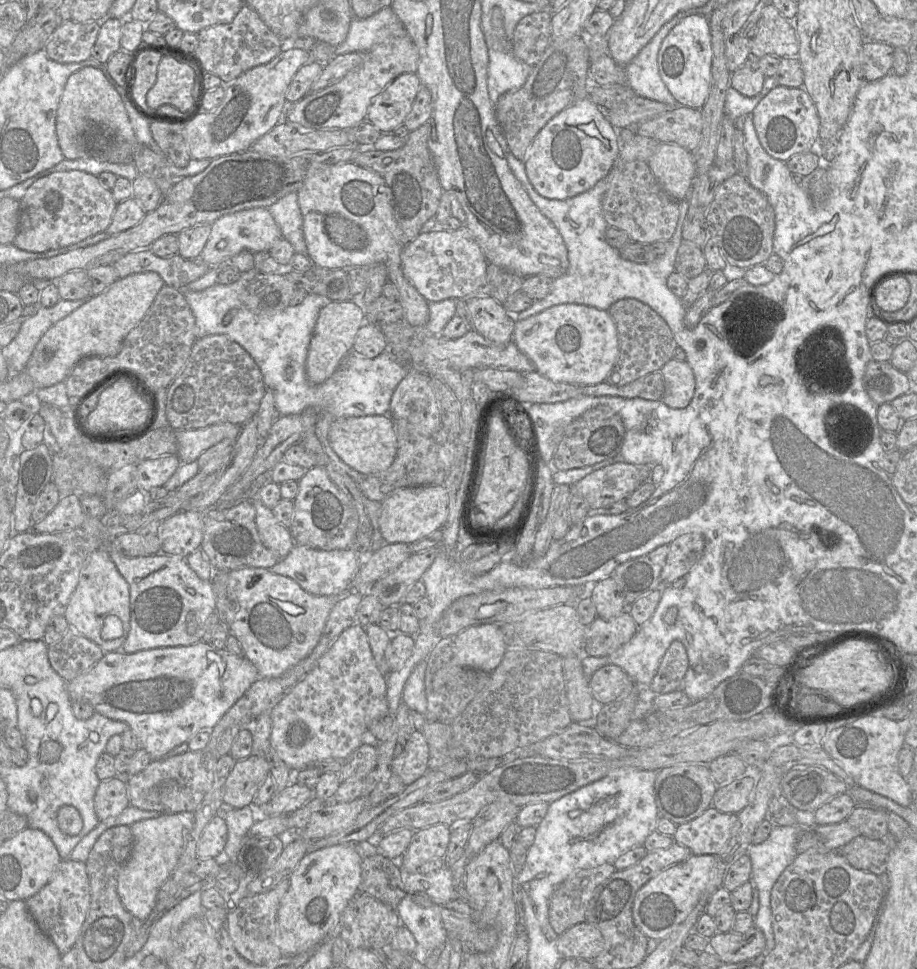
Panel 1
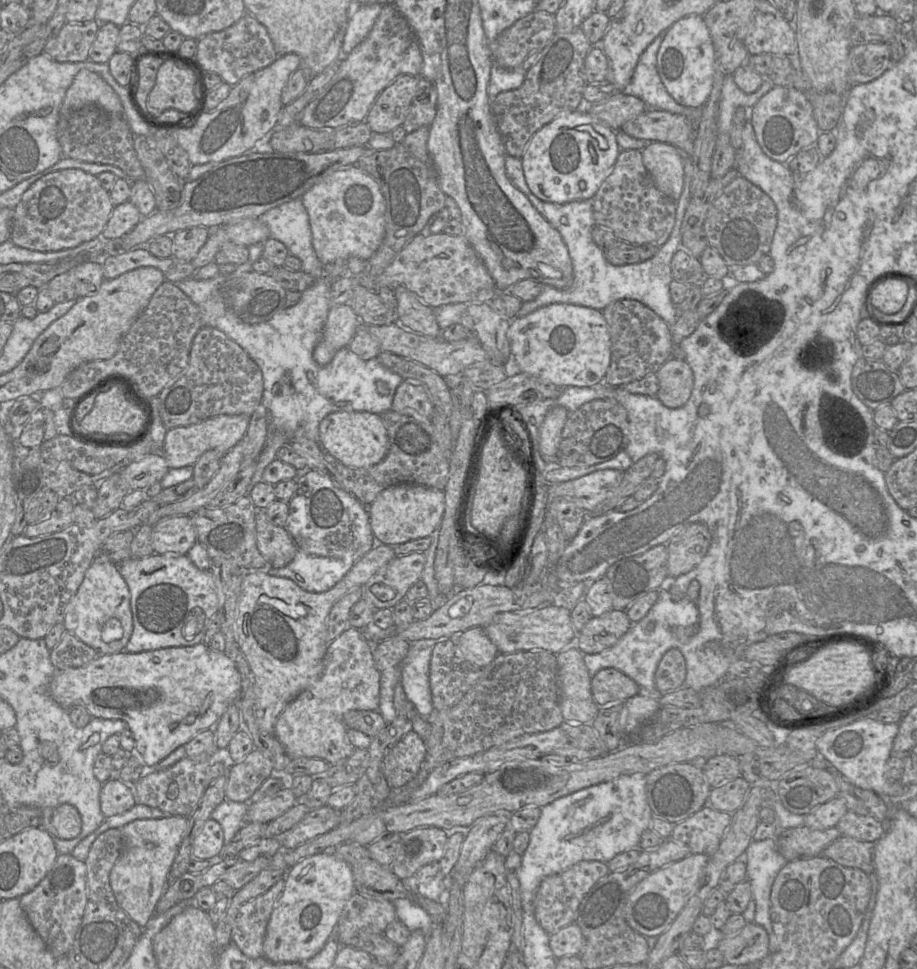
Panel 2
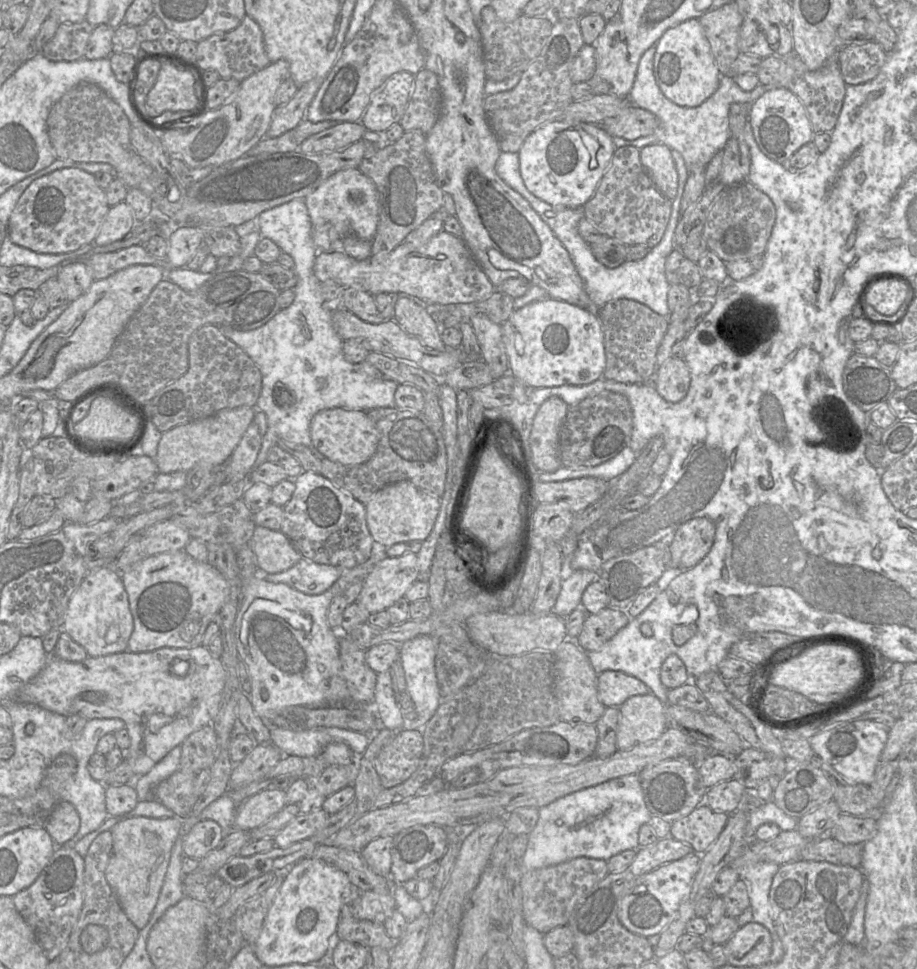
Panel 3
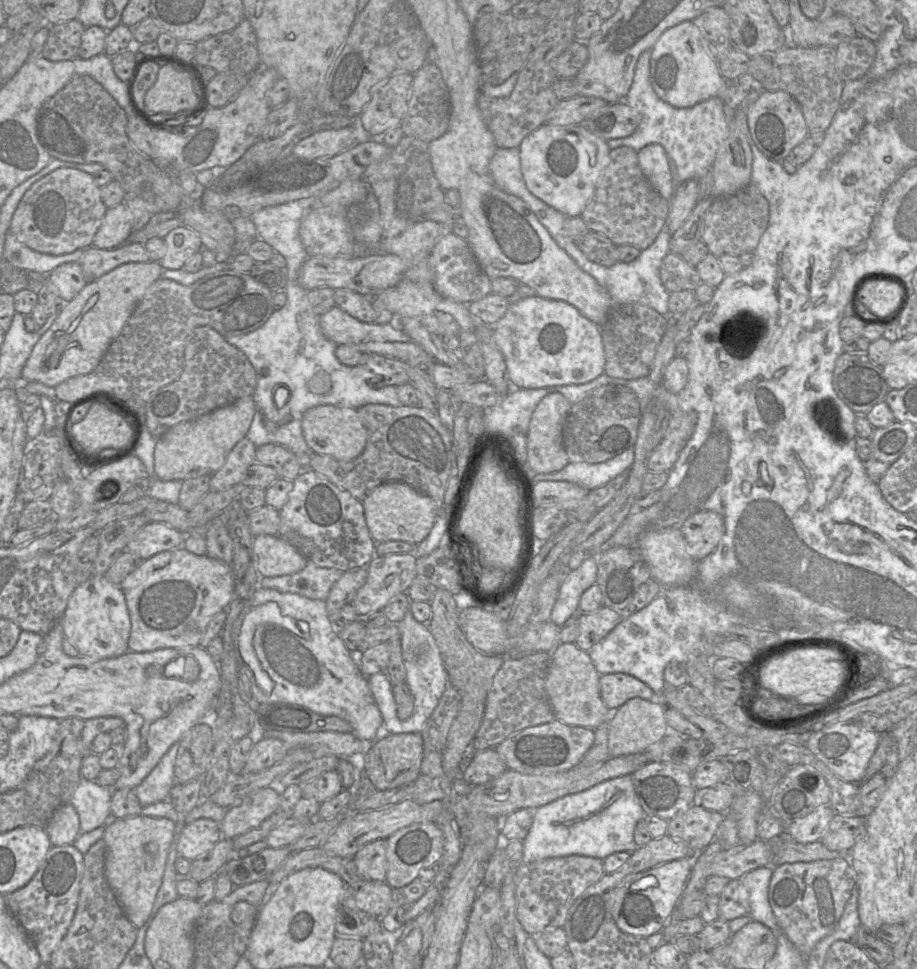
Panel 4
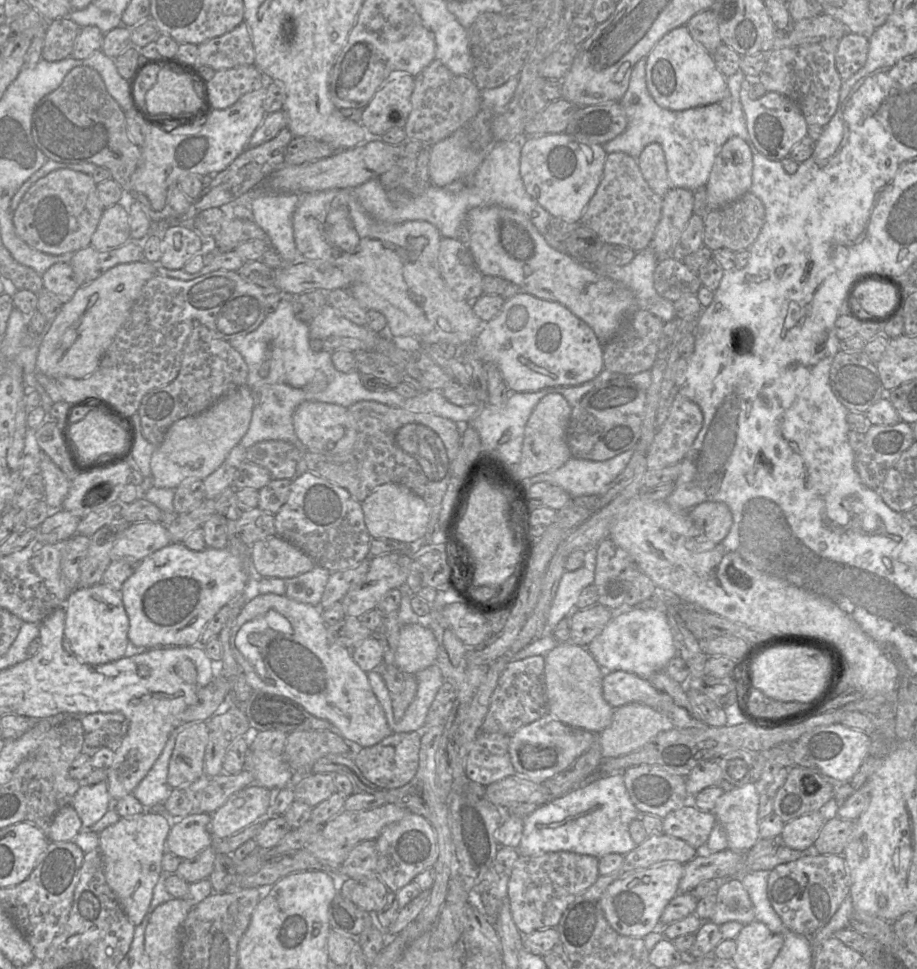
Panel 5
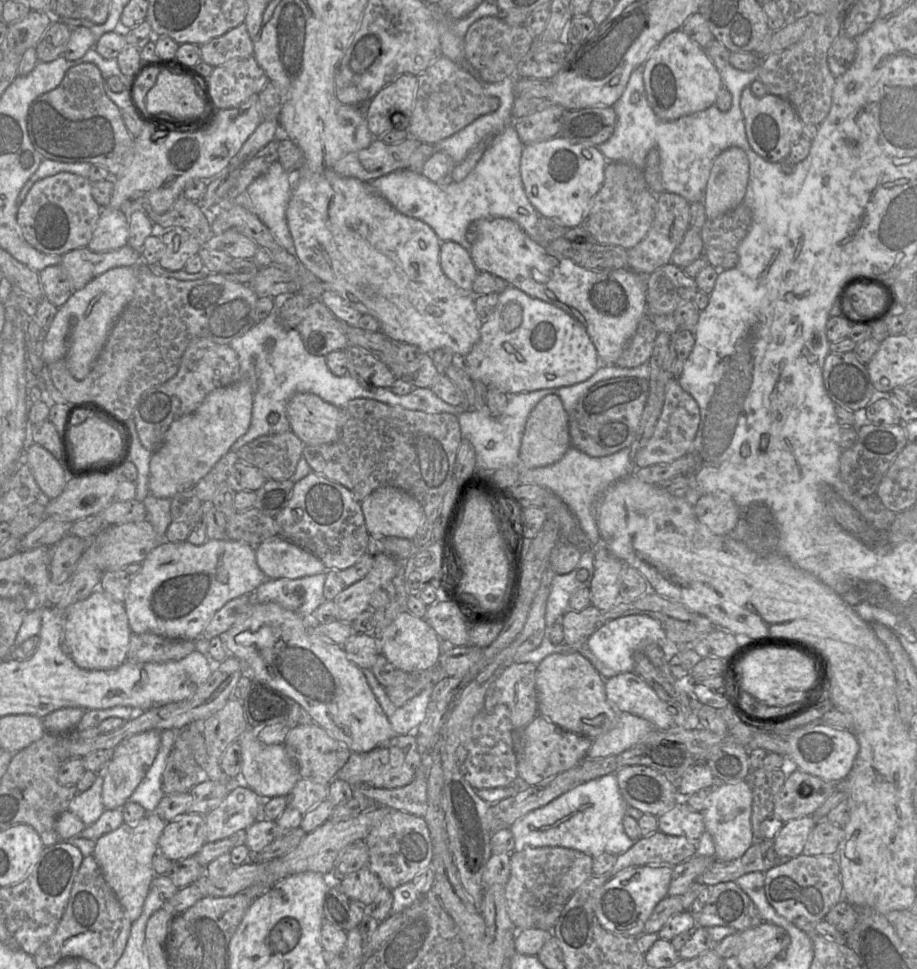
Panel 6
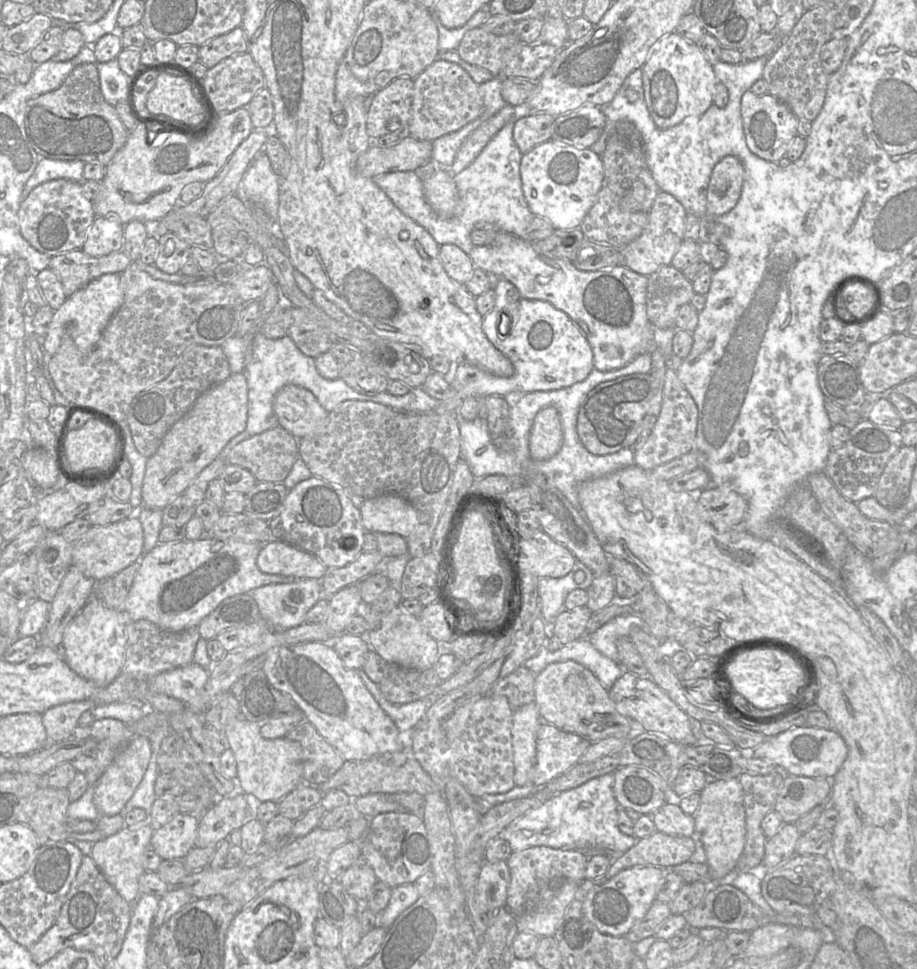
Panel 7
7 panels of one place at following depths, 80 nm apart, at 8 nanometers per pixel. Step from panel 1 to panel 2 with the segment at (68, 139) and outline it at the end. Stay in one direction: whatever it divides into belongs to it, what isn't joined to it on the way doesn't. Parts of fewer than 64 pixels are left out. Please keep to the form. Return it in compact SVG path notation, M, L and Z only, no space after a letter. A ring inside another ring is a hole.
M81 69L66 91L60 118L68 118L86 105L95 105L111 115L123 115L123 106L113 88L97 73Z

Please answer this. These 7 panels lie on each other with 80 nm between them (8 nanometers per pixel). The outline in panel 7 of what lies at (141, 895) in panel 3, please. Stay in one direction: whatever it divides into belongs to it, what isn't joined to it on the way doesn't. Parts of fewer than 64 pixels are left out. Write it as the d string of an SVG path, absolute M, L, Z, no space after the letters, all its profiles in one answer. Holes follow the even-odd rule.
M150 822L139 826L123 827L117 833L93 844L90 856L106 880L129 904L139 899L139 879L146 872L143 866L145 851L150 847L154 826Z

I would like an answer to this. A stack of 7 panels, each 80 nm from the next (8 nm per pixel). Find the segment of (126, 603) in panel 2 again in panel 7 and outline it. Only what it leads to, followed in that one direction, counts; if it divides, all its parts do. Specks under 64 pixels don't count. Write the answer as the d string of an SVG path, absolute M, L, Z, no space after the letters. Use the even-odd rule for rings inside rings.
M93 595L64 631L62 647L68 666L97 686L106 687L111 684L122 672L126 659L127 622L123 612L106 607Z

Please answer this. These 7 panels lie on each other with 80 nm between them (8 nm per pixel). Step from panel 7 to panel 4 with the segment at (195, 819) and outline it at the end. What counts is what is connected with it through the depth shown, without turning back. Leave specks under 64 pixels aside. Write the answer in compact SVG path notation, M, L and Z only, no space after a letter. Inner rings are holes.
M200 818L178 827L177 853L189 861L209 852L223 837L219 824L208 818Z

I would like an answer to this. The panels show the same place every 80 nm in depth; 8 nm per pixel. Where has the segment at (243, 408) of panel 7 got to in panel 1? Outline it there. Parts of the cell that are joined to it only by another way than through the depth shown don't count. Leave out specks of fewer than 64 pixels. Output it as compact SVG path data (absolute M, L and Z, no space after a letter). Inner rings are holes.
M221 423L196 430L175 430L177 456L181 464L197 461L200 455L224 439L236 441L243 425Z

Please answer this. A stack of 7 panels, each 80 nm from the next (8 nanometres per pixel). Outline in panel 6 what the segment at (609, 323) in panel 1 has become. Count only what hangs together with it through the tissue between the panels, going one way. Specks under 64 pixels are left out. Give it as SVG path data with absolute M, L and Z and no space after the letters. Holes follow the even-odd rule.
M512 285L499 294L496 309L487 320L482 321L479 340L465 356L463 370L472 380L481 381L506 394L572 386L588 380L601 366L596 348L583 324L555 305L530 297Z

